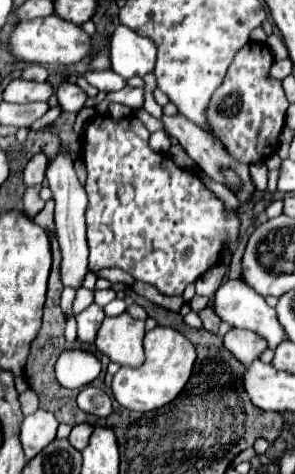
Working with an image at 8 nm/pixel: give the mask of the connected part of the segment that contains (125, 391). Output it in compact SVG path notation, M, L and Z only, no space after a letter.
M157 326L143 338L145 348L145 362L139 368L119 368L119 372L113 376L113 396L115 400L125 406L127 410L135 412L149 412L157 410L171 400L177 398L177 394L187 384L193 362L195 362L195 348L193 344L177 330L169 326Z

